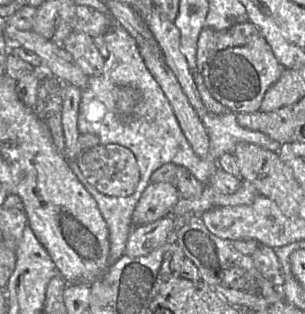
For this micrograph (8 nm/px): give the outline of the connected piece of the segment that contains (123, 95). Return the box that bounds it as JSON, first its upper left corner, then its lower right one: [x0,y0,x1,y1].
[78,21,281,265]

